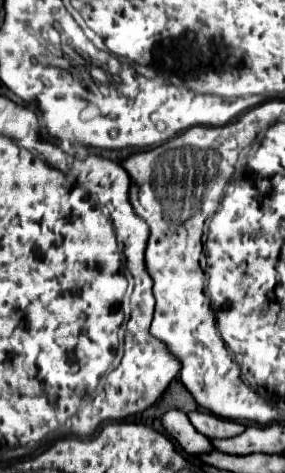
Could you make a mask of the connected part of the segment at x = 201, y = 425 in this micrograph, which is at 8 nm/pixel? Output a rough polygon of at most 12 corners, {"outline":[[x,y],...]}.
{"outline":[[205,412],[189,420],[207,438],[233,438],[245,430],[235,420]]}

